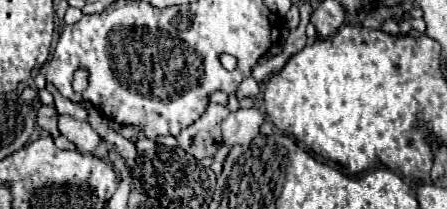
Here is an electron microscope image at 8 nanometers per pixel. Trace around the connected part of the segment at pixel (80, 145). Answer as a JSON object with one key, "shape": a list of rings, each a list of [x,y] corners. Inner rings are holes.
{"shape":[[[57,117],[59,119],[59,133],[65,135],[81,153],[93,153],[101,141],[101,137],[91,129],[89,123],[75,121],[71,117]]]}

